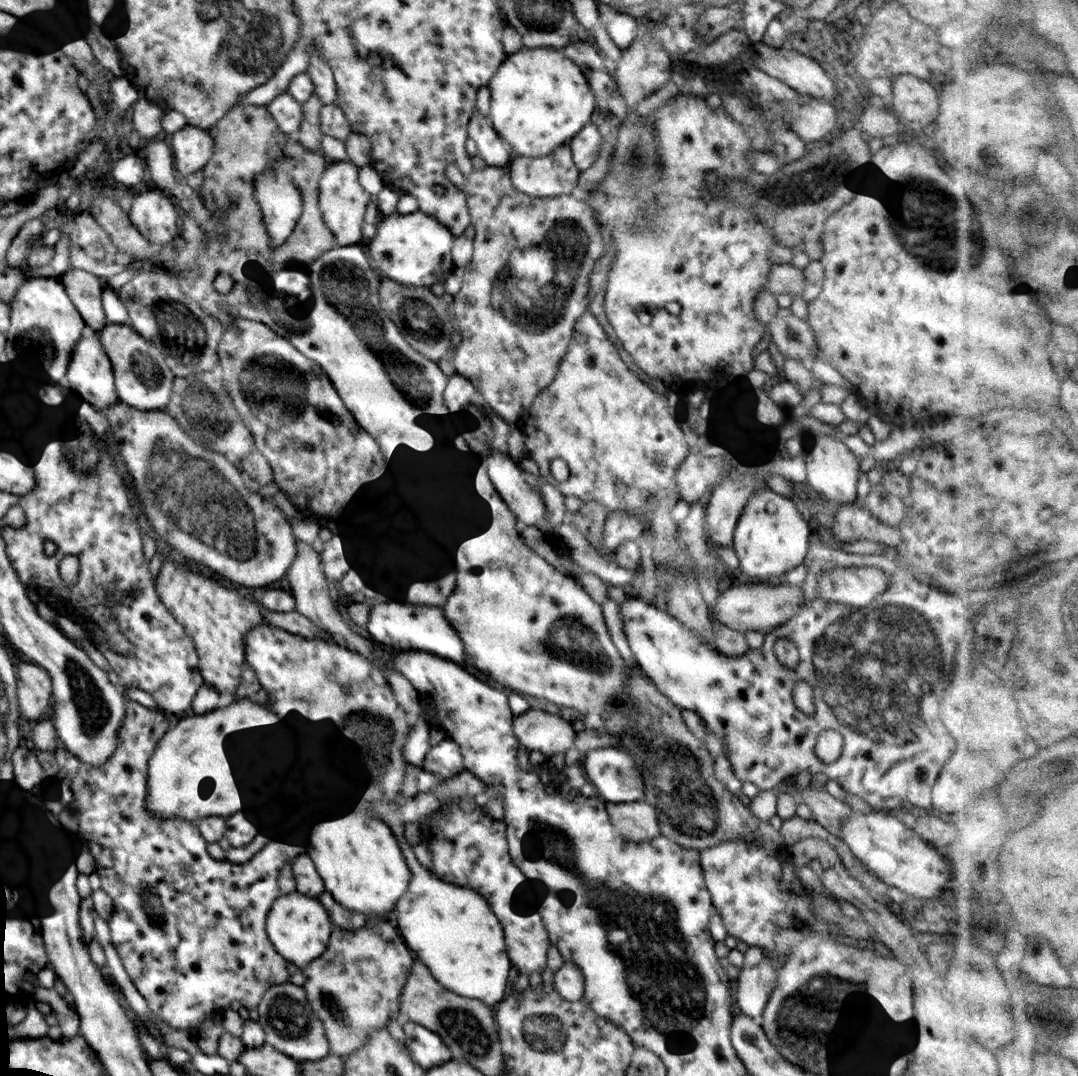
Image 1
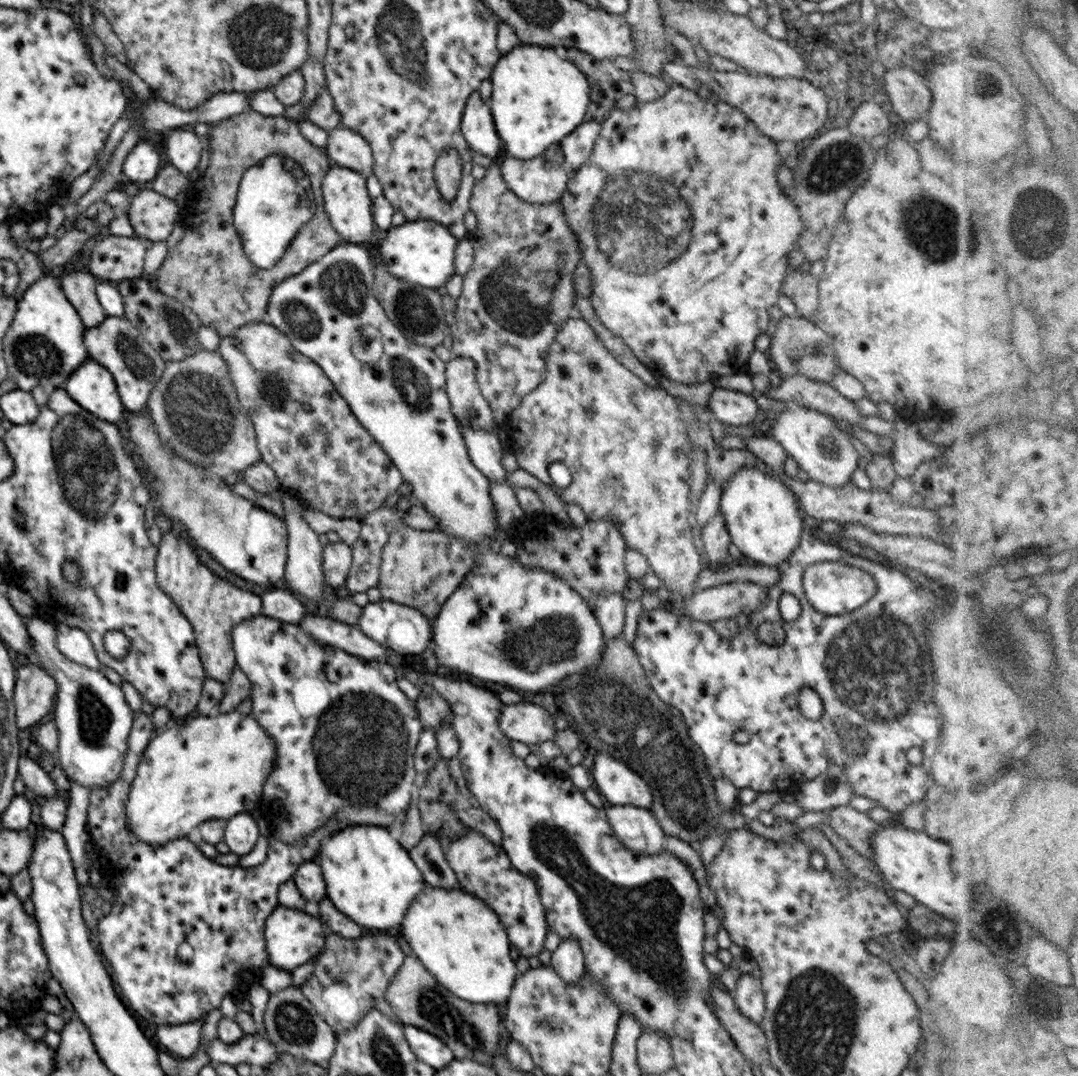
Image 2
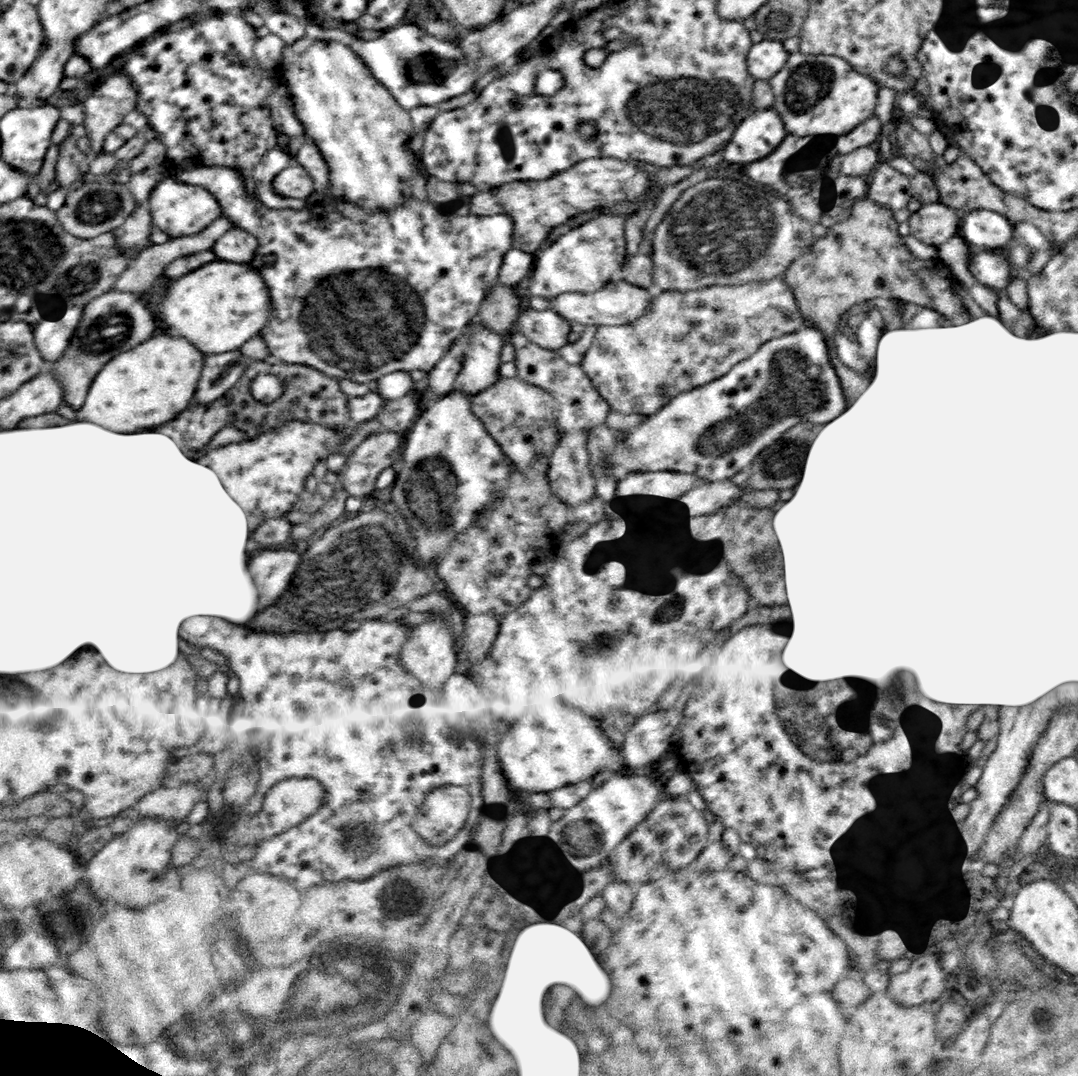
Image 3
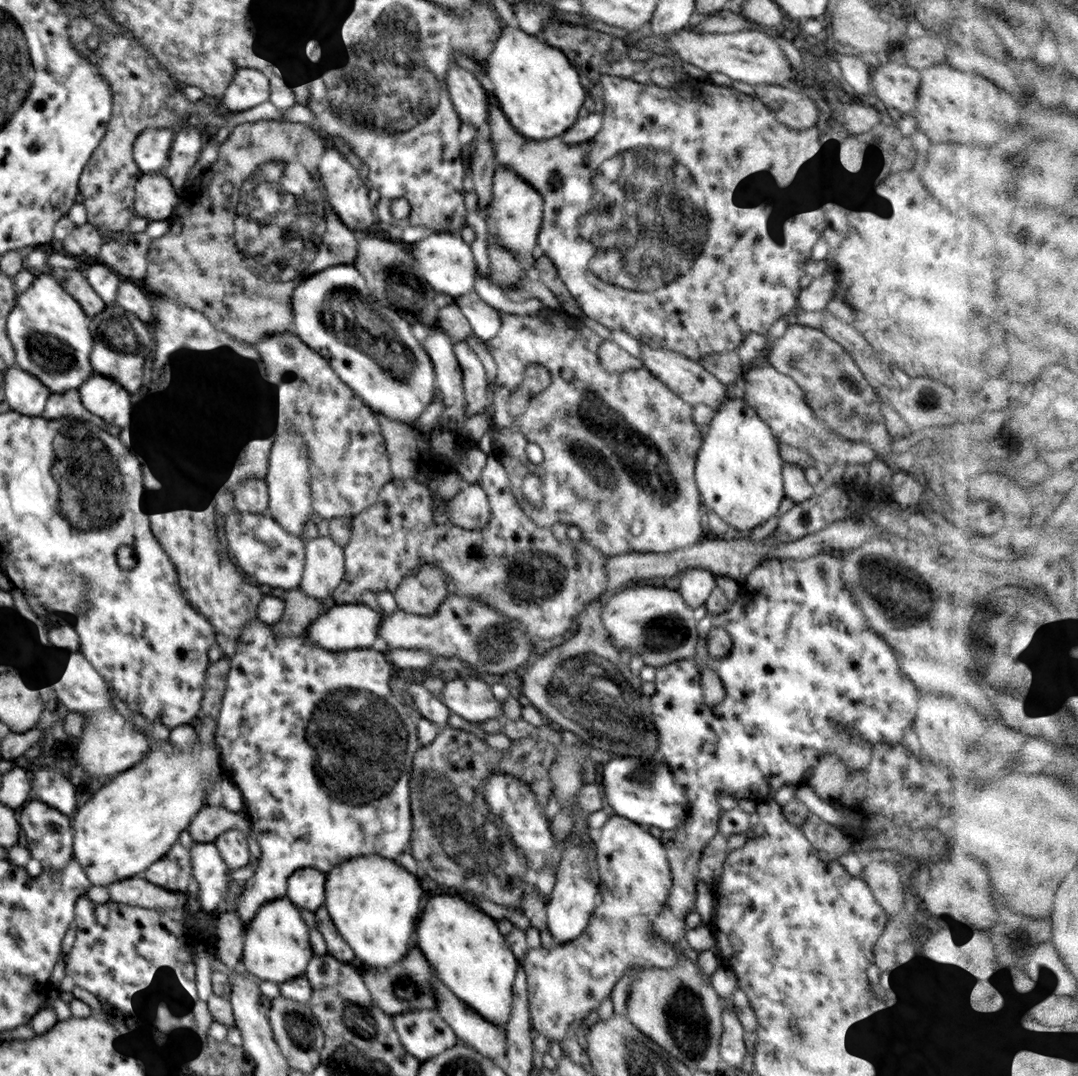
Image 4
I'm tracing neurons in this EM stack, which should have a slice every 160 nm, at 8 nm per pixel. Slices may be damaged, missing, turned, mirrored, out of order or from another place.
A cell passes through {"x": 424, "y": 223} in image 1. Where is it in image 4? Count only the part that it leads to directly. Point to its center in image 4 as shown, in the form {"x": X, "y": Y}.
{"x": 448, "y": 264}

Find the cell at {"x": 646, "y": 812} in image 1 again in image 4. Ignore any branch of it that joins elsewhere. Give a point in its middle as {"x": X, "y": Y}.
{"x": 565, "y": 984}

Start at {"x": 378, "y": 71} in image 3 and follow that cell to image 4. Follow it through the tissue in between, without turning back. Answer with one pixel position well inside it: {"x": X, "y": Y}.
{"x": 110, "y": 744}

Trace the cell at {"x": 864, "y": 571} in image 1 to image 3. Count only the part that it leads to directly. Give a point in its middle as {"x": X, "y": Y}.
{"x": 442, "y": 814}

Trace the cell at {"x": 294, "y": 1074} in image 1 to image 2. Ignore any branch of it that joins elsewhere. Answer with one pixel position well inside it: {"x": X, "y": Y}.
{"x": 252, "y": 1049}

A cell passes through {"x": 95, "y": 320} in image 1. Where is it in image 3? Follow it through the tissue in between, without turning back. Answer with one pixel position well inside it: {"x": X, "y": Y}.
{"x": 865, "y": 134}

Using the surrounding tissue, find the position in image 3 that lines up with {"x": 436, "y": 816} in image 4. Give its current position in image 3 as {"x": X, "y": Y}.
{"x": 276, "y": 385}

